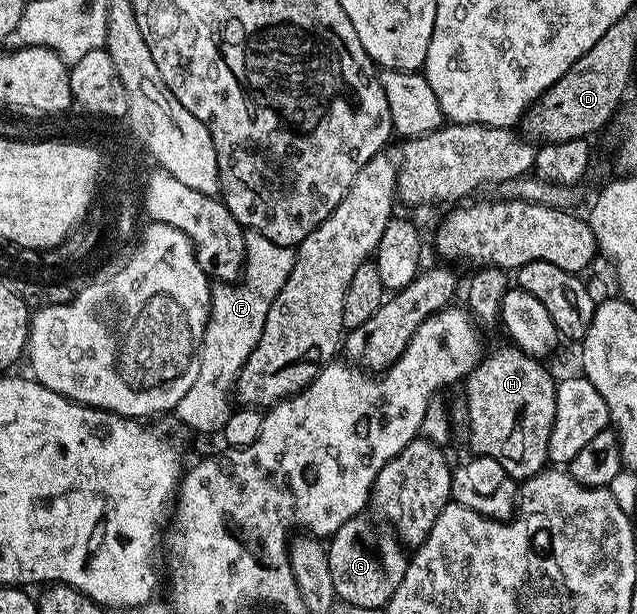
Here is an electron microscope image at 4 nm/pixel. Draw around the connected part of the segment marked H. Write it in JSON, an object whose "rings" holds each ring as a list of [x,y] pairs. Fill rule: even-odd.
{"rings":[[[515,345],[500,347],[483,356],[479,365],[463,380],[463,398],[468,401],[468,433],[466,442],[472,446],[473,456],[485,455],[493,458],[506,469],[512,479],[523,481],[537,475],[549,466],[548,446],[550,429],[554,429],[554,401],[557,380],[543,367],[543,362],[527,355]]]}

